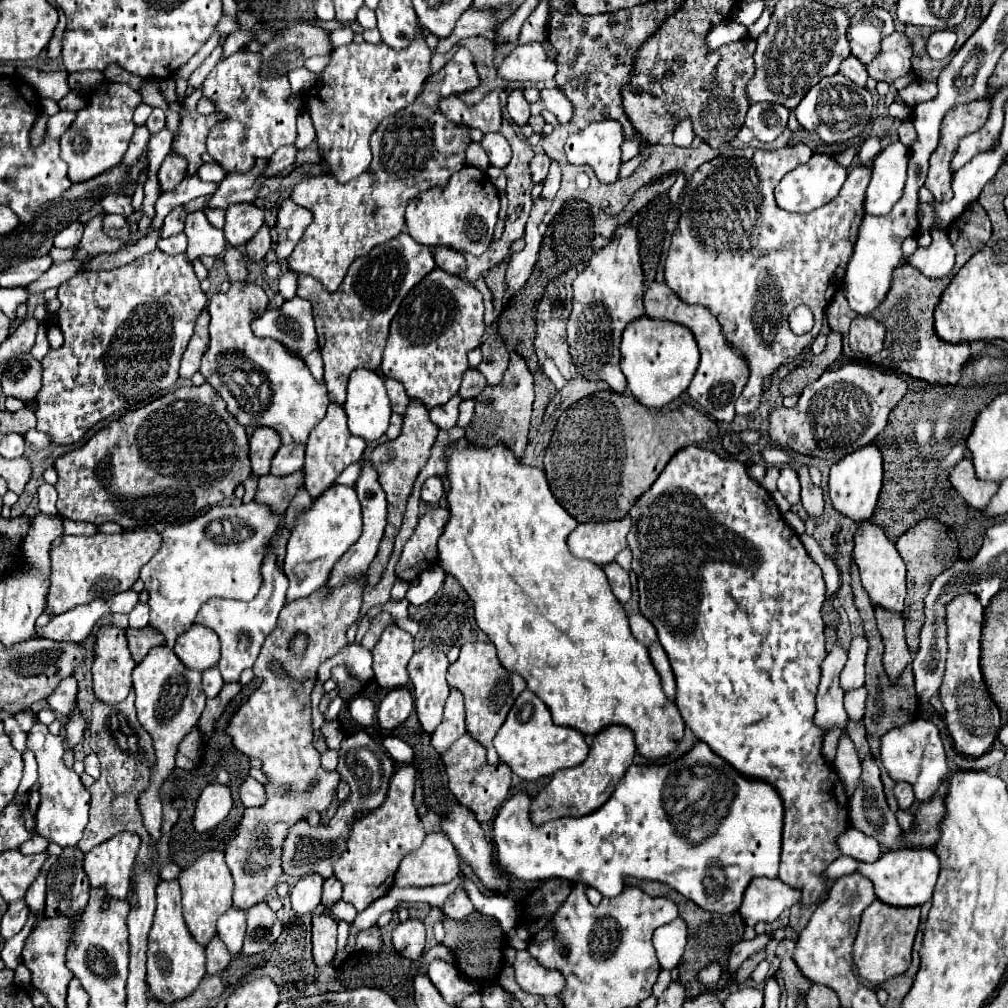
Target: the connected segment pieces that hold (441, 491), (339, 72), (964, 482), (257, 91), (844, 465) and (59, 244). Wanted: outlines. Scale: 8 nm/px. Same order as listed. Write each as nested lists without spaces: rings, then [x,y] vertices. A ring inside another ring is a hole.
[[[429,477],[421,489],[421,499],[435,505],[441,501],[441,497],[445,495],[445,487],[443,487],[443,481],[439,477]]]
[[[421,31],[419,35],[417,41],[401,51],[395,51],[385,43],[349,43],[335,49],[331,65],[317,73],[315,85],[303,95],[303,109],[313,121],[321,159],[327,165],[327,173],[337,181],[347,183],[369,167],[371,133],[387,115],[411,105],[423,91],[423,85],[431,75],[431,51]]]
[[[963,459],[949,473],[949,483],[953,489],[975,509],[985,509],[991,497],[997,493],[999,485],[993,481],[979,481],[973,471],[971,459]]]
[[[237,51],[221,61],[203,83],[203,95],[211,97],[211,101],[217,105],[217,111],[227,113],[227,121],[215,125],[207,137],[207,153],[215,157],[227,173],[247,173],[255,167],[257,159],[269,159],[279,147],[291,145],[297,137],[295,119],[299,109],[289,101],[289,79],[261,79],[259,65],[259,53]]]
[[[869,443],[863,449],[857,449],[855,453],[845,455],[841,461],[831,465],[831,471],[829,471],[831,505],[835,507],[837,513],[853,519],[855,523],[867,521],[873,515],[877,497],[879,497],[879,491],[881,491],[881,481],[883,481],[881,451],[879,451],[877,445]]]
[[[79,221],[70,223],[63,231],[54,237],[54,247],[67,249],[79,244],[84,231],[84,226]]]

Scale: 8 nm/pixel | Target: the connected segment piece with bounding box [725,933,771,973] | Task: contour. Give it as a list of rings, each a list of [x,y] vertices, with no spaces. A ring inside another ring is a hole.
[[[763,933],[763,935],[757,935],[755,939],[751,939],[751,941],[741,941],[741,943],[737,943],[737,945],[731,949],[731,953],[729,953],[729,961],[727,961],[727,969],[725,969],[725,971],[735,973],[735,971],[739,969],[739,965],[741,965],[749,955],[757,953],[759,949],[763,949],[769,939],[771,939],[771,935]]]

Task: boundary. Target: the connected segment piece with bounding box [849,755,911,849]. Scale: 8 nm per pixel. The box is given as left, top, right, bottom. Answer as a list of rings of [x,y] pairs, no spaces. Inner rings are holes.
[[[867,755],[861,763],[861,777],[859,777],[859,783],[855,787],[855,793],[851,795],[849,799],[849,817],[851,817],[851,825],[855,829],[859,829],[861,833],[867,833],[871,837],[875,837],[881,845],[885,845],[887,849],[905,849],[905,847],[911,847],[911,845],[903,845],[903,839],[901,839],[901,827],[895,819],[895,813],[889,809],[887,801],[885,801],[885,793],[883,793],[883,783],[879,779],[879,767],[873,759],[873,755]]]

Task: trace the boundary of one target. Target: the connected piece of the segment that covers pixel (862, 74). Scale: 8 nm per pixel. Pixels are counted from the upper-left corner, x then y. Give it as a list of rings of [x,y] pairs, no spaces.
[[[849,55],[843,63],[841,63],[841,69],[839,69],[839,73],[841,75],[845,75],[847,79],[851,79],[855,85],[859,85],[859,87],[865,87],[865,83],[867,83],[867,71],[865,71],[865,65],[861,65],[859,63],[859,59],[857,57],[853,57],[853,55]]]

